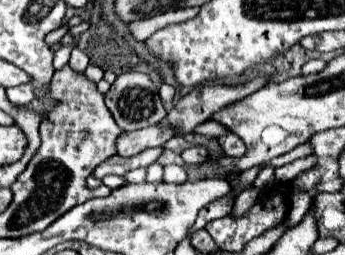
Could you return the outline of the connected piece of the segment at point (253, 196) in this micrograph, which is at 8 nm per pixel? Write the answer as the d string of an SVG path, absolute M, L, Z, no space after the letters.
M250 188L250 190L244 190L242 194L238 194L232 216L242 216L244 212L248 212L248 208L258 200L258 194L260 194L260 192L258 192L256 188Z

